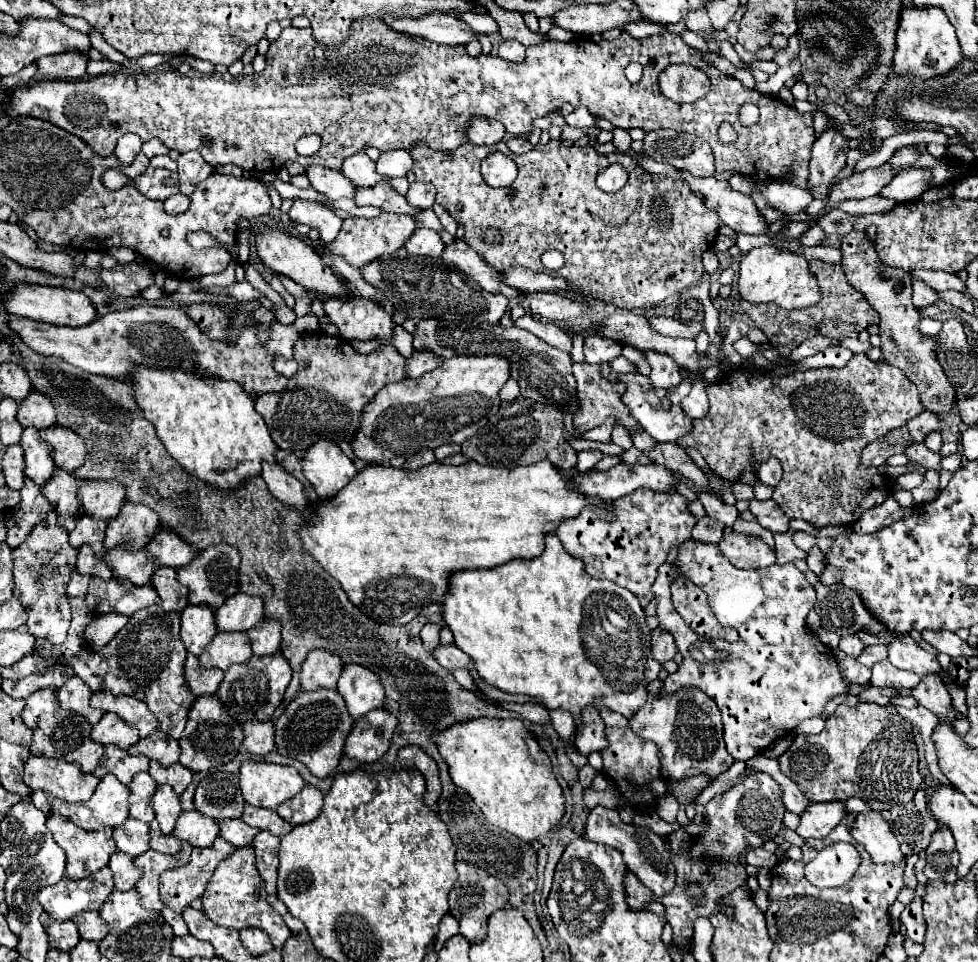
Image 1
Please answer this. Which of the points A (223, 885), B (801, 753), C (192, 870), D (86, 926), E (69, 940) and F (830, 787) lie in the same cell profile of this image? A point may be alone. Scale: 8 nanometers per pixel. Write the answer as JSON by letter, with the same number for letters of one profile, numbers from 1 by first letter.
{"A":1,"B":2,"C":3,"D":4,"E":5,"F":2}

